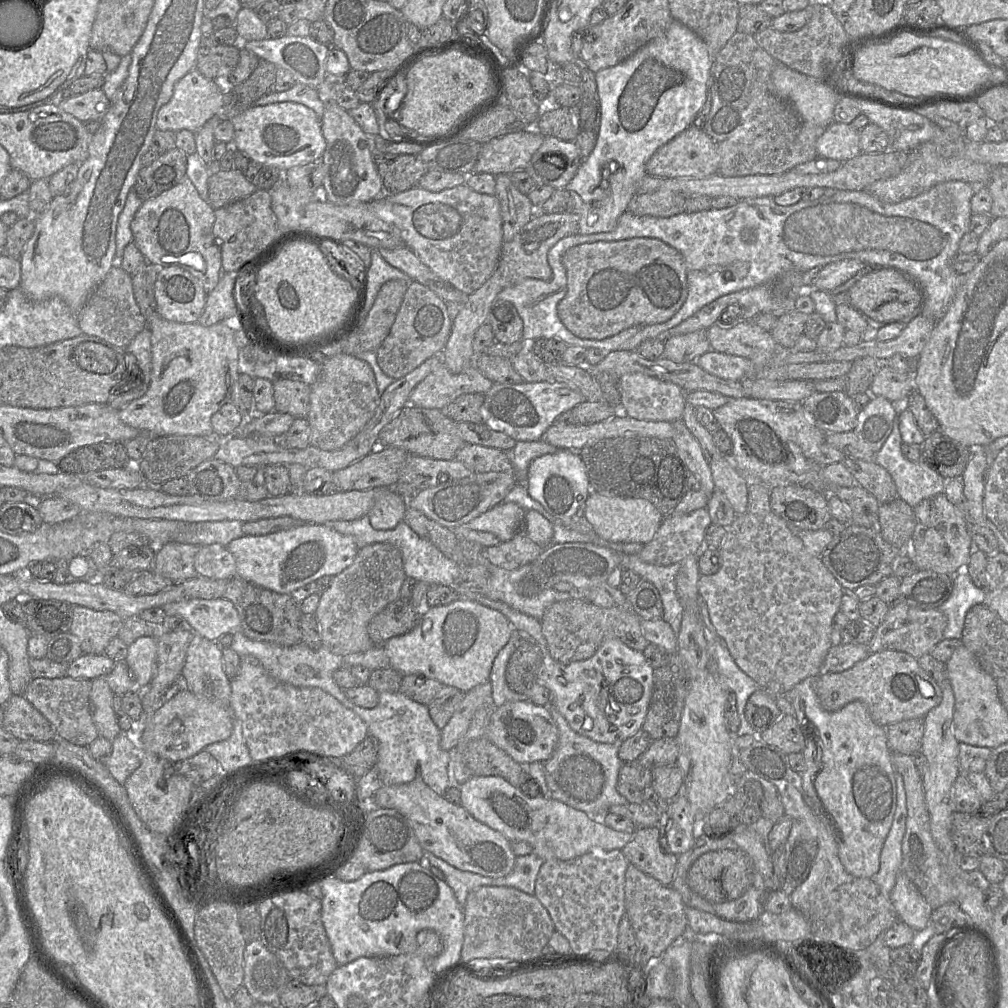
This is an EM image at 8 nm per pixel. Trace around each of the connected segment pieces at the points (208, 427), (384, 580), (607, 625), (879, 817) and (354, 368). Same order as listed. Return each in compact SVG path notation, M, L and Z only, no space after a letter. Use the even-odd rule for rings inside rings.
M157 312L146 317L151 332L151 373L147 392L118 410L120 419L141 432L147 440L168 435L207 436L213 432L211 417L224 404L230 403L231 392L238 378L239 348L236 331L224 321L211 326L197 322L178 323L162 318Z
M376 543L359 550L354 563L336 575L329 588L320 593L315 615L320 625L322 646L340 656L374 647L368 633L369 623L387 605L400 598L406 578L402 553L396 546Z
M581 598L552 604L540 619L551 657L563 664L592 657L602 642L610 638L617 638L628 647L643 652L650 642L642 633L641 621L634 611L604 608Z
M807 677L785 693L805 737L802 751L805 759L802 773L804 798L814 811L824 812L831 820L838 855L846 871L856 877L870 878L879 871L881 850L897 805L895 769L886 729L871 719L867 707L860 701L850 702L835 712L824 710L816 694L815 681L816 677Z
M337 354L322 363L315 382L310 386L310 406L307 421L310 426L310 445L322 450L337 450L356 436L373 416L379 403L374 373L368 363L356 356Z

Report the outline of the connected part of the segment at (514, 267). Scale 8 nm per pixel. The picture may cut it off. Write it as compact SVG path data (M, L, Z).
M571 212L537 213L517 235L509 242L504 242L501 257L497 266L500 274L506 279L506 286L512 286L524 279L537 278L548 281L552 278L552 270L547 256L560 239L577 234L579 216Z

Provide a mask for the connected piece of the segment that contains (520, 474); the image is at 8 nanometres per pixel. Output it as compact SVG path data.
M542 440L516 441L515 446L506 453L512 463L517 483L526 487L531 462L542 455L554 454L558 450L560 449Z

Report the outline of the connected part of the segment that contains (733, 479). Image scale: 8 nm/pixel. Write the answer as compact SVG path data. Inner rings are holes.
M702 444L701 448L711 469L715 490L720 490L725 494L737 515L746 513L748 503L746 479L734 467L729 456L721 452L708 453Z

